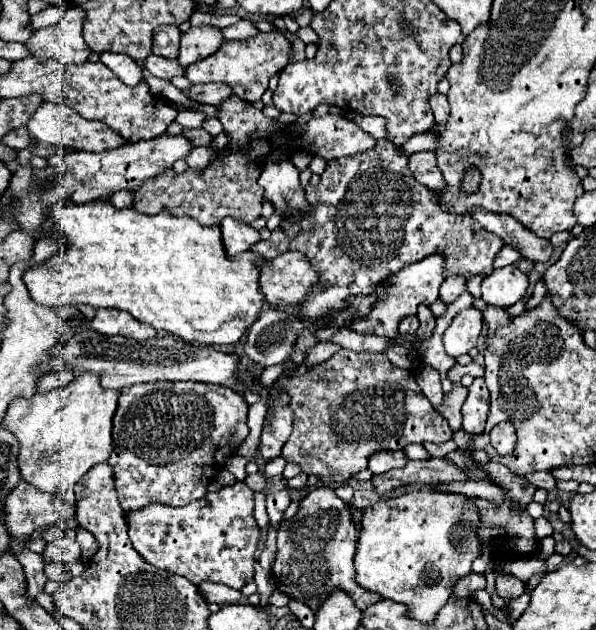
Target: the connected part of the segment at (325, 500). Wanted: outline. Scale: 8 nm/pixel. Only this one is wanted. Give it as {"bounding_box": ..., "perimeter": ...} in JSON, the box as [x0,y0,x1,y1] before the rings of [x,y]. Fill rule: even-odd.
{"bounding_box":[272,487,382,613],"perimeter":[[[316,487],[310,491],[308,503],[306,499],[300,503],[300,511],[294,519],[290,521],[282,521],[278,527],[278,553],[272,565],[272,581],[276,585],[278,591],[282,591],[284,595],[288,595],[290,599],[296,599],[300,603],[304,603],[306,607],[310,607],[314,613],[318,611],[320,603],[326,601],[326,597],[330,597],[332,591],[344,591],[354,599],[354,605],[358,609],[366,609],[372,603],[378,603],[382,597],[378,597],[378,593],[370,593],[362,587],[358,587],[356,583],[356,571],[354,571],[354,553],[356,553],[356,541],[358,541],[358,531],[354,527],[352,521],[352,513],[350,513],[350,505],[344,503],[342,499],[338,499],[334,495],[332,487]]]}

